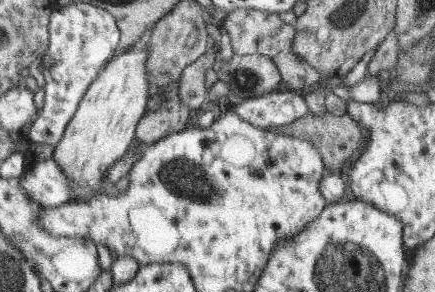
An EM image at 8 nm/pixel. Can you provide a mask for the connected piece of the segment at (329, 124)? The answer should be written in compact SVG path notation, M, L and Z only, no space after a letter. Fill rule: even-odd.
M308 112L308 114L299 121L294 122L291 125L289 124L289 126L282 127L276 130L276 132L313 142L318 148L318 153L324 160L328 173L337 172L339 174L339 171L342 169L342 164L349 160L356 160L358 150L366 145L360 126L361 123L358 123L356 119L352 121L348 114L340 117L332 117L332 114L326 112L324 117L318 117L312 112Z

